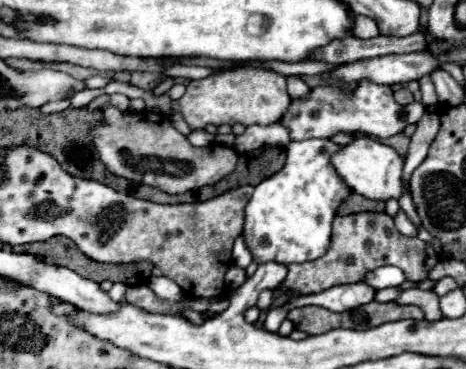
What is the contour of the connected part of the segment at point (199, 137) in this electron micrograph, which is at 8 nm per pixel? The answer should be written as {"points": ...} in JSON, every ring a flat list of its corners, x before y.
{"points":[[192,131,188,135,188,141,196,147,204,147,204,145,210,145,214,141,214,135,210,135,208,131]]}

